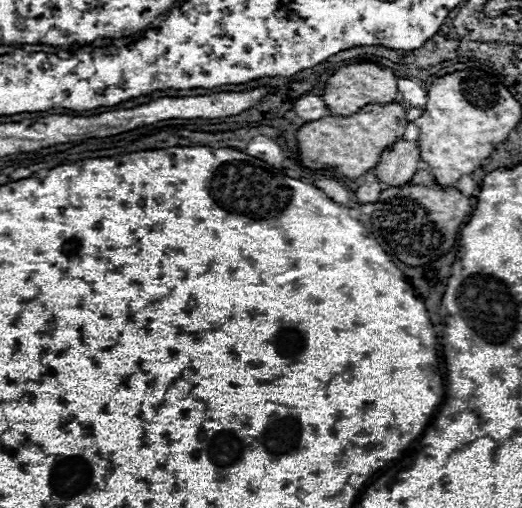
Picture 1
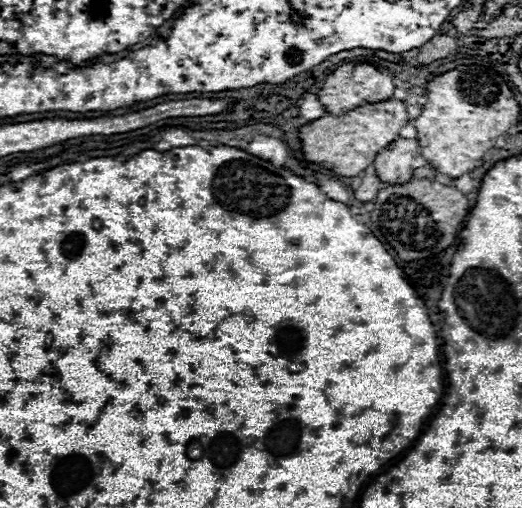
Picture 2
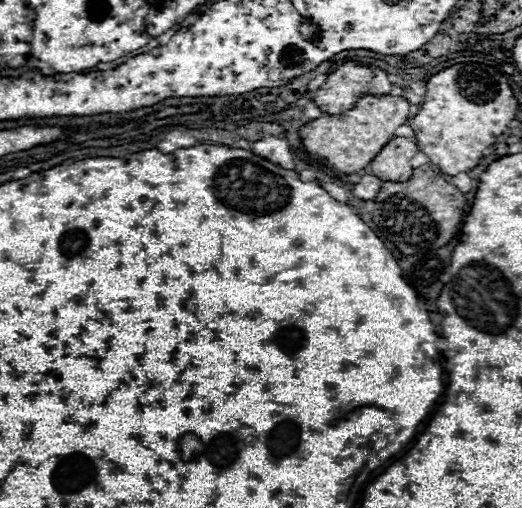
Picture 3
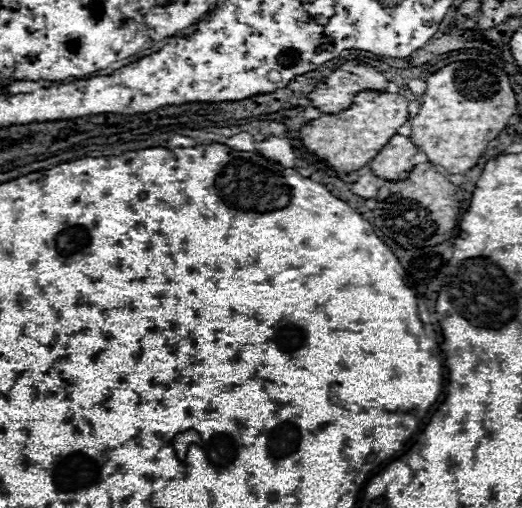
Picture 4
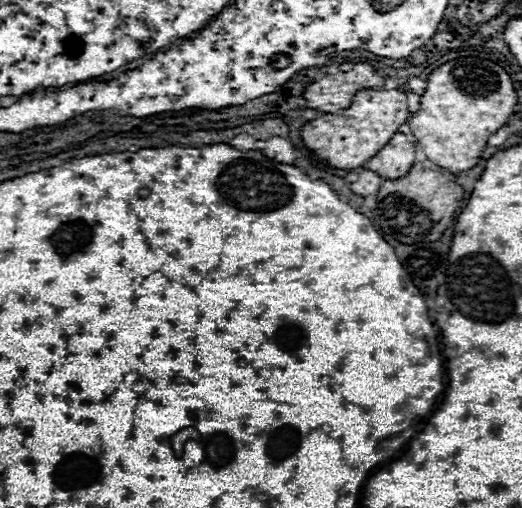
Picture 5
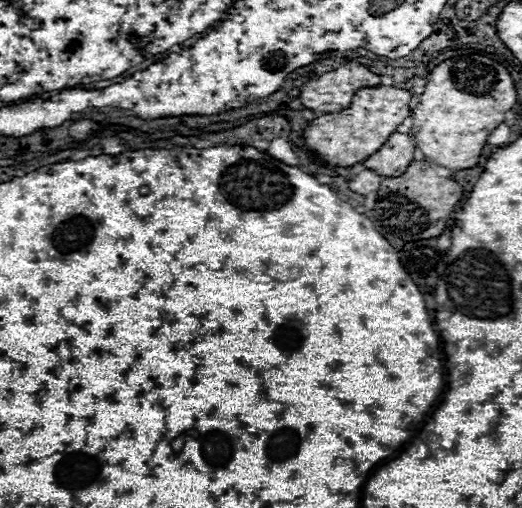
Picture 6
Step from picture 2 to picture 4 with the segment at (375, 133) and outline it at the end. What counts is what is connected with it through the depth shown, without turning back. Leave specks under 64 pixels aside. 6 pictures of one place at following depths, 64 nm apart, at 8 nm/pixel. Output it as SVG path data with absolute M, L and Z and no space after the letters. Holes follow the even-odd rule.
M366 90L354 96L348 110L342 110L340 114L324 114L302 126L300 140L310 152L326 160L334 170L352 172L366 166L404 122L408 122L408 100L402 94Z

